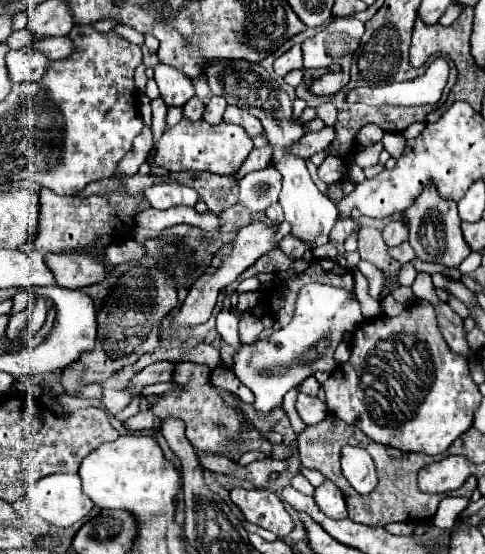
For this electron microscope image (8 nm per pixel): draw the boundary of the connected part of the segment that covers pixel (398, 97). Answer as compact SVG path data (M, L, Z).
M435 59L425 75L417 79L386 83L378 87L364 86L353 89L347 94L345 102L348 104L364 103L371 107L390 104L396 106L435 105L441 99L443 87L447 83L449 67L447 61Z

